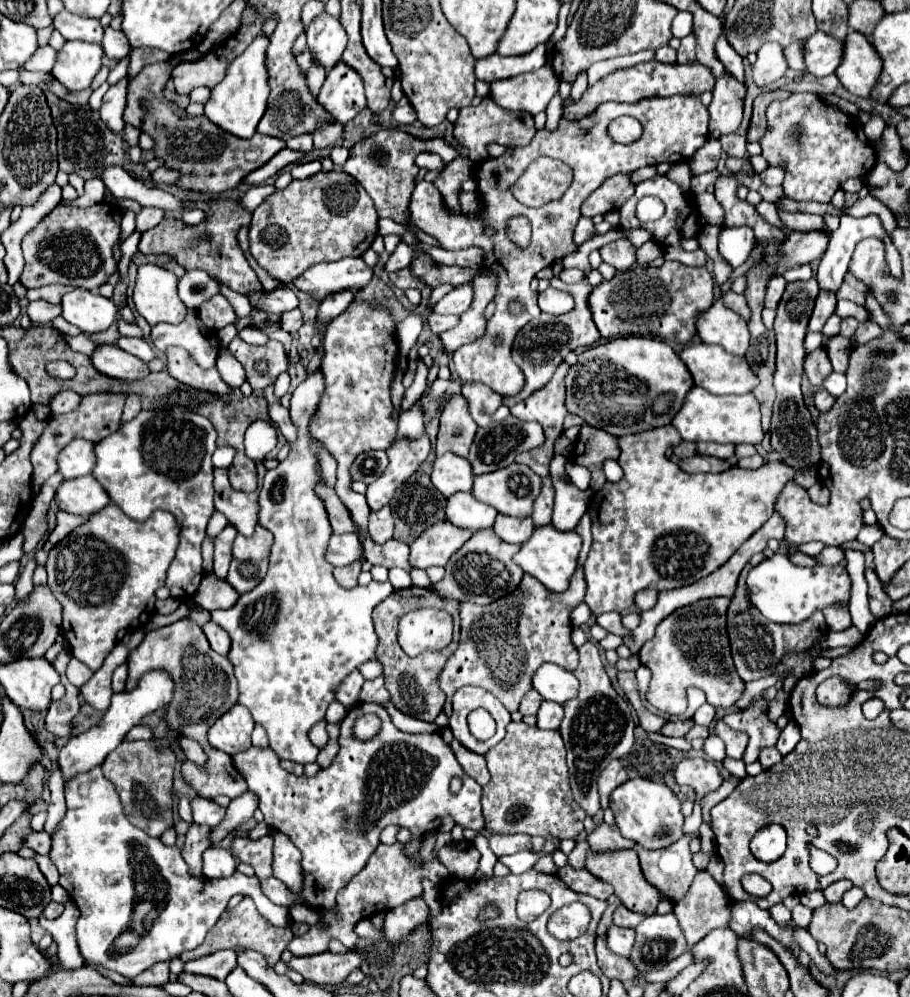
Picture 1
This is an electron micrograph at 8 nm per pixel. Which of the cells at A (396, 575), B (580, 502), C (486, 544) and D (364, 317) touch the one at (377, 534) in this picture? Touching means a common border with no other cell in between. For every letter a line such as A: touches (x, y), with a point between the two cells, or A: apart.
A: apart
B: apart
C: apart
D: touches (368, 523)

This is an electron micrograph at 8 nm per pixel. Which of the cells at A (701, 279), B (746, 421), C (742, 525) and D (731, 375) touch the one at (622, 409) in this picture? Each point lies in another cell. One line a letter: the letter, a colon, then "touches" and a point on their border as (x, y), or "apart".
A: touches (641, 336)
B: touches (681, 405)
C: touches (644, 430)
D: touches (687, 369)

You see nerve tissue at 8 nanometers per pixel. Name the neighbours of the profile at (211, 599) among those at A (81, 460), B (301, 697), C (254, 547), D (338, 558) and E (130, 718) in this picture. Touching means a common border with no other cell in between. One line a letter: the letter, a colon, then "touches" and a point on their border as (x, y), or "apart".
A: apart
B: touches (227, 608)
C: touches (232, 586)
D: apart
E: apart

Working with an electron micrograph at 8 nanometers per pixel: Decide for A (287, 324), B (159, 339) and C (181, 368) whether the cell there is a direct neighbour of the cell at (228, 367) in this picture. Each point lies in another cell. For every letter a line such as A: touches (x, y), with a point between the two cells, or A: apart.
A: apart
B: touches (216, 359)
C: touches (221, 378)

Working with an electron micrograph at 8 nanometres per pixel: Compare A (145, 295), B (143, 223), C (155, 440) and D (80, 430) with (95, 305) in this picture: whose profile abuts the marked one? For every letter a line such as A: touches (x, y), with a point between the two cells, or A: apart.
A: apart
B: apart
C: apart
D: apart

